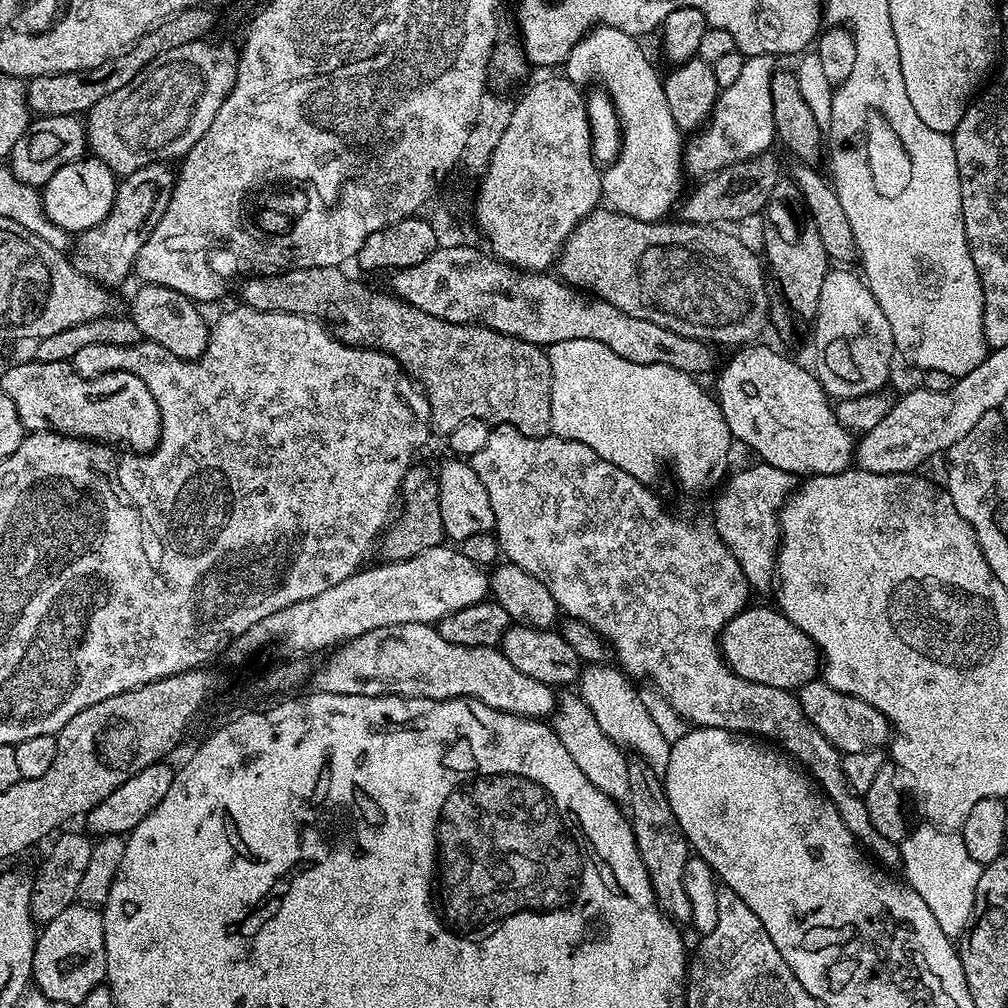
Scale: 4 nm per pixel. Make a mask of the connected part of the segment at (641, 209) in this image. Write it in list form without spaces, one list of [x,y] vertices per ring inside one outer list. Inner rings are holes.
[[[597,26],[570,50],[562,72],[577,86],[601,84],[620,115],[620,153],[600,177],[600,191],[606,204],[608,200],[607,207],[635,220],[660,222],[682,200],[686,140],[674,122],[674,114],[670,114],[661,73],[656,73],[640,44],[643,43],[637,37],[622,30]]]

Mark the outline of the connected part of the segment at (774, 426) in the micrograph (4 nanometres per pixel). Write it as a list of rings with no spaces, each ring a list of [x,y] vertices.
[[[764,342],[755,346],[744,346],[736,352],[719,369],[720,377],[716,380],[714,395],[716,403],[730,426],[733,441],[745,444],[752,452],[757,452],[763,463],[778,470],[786,470],[797,477],[804,478],[809,474],[838,474],[844,472],[854,460],[854,436],[836,420],[836,409],[830,403],[830,397],[824,391],[815,371],[795,364],[788,356],[767,348]]]

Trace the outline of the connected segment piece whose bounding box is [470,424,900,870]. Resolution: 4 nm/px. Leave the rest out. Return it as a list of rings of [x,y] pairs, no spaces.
[[[498,424],[492,428],[490,439],[486,441],[484,449],[478,450],[478,454],[470,457],[470,463],[474,474],[478,474],[478,478],[482,478],[482,486],[486,486],[486,494],[490,494],[490,506],[494,506],[494,518],[496,519],[494,535],[507,563],[516,564],[522,570],[534,574],[534,578],[538,578],[538,582],[542,582],[542,586],[546,586],[546,590],[550,590],[550,594],[554,594],[556,607],[565,617],[580,619],[607,641],[607,647],[613,653],[616,651],[617,661],[615,660],[615,663],[629,677],[635,678],[637,681],[639,681],[638,679],[653,680],[656,683],[653,684],[655,691],[661,692],[668,705],[689,725],[697,728],[721,728],[731,732],[743,732],[750,736],[763,738],[783,749],[795,763],[806,769],[808,775],[816,781],[820,791],[835,802],[838,814],[850,830],[850,834],[854,834],[857,841],[885,869],[900,868],[900,845],[882,838],[882,834],[878,834],[878,830],[874,830],[863,799],[853,792],[852,787],[846,782],[846,774],[842,770],[842,754],[808,721],[799,699],[787,688],[771,688],[762,686],[758,682],[750,682],[746,678],[740,678],[725,662],[724,655],[720,652],[720,632],[728,625],[730,618],[734,618],[742,609],[749,607],[750,589],[746,574],[742,574],[742,566],[738,564],[738,558],[734,558],[734,554],[722,542],[722,538],[716,533],[715,527],[711,523],[691,524],[688,520],[679,520],[678,517],[671,516],[664,509],[663,502],[651,492],[653,489],[649,485],[626,474],[626,470],[618,470],[618,466],[614,466],[614,462],[606,462],[606,458],[598,458],[598,454],[594,454],[594,450],[590,450],[590,446],[582,446],[582,442],[564,440],[560,436],[551,434],[527,436],[514,430],[509,424]]]

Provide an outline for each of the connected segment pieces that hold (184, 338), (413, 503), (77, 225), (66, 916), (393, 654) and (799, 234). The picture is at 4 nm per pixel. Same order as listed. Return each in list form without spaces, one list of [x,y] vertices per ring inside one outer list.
[[[141,283],[140,289],[132,296],[130,319],[138,326],[141,337],[153,340],[158,346],[166,346],[172,354],[178,354],[183,360],[196,360],[208,345],[209,321],[204,321],[201,305],[195,300],[178,294],[170,286]]]
[[[419,466],[409,468],[400,484],[400,496],[402,503],[378,541],[378,552],[381,552],[384,555],[381,557],[388,562],[414,558],[414,554],[422,554],[422,550],[430,550],[446,540],[442,526],[440,481],[433,469],[431,472],[430,469]]]
[[[95,158],[71,160],[43,186],[44,209],[50,222],[66,229],[70,234],[79,234],[98,226],[98,222],[102,222],[102,218],[106,218],[106,214],[110,214],[114,206],[117,183],[116,173],[108,169],[102,160]]]
[[[89,904],[66,906],[54,922],[39,929],[32,963],[31,983],[46,998],[79,1006],[90,990],[101,987],[108,975],[104,945],[104,914]]]
[[[430,624],[382,626],[344,641],[329,656],[332,657],[316,672],[317,692],[435,700],[465,696],[467,700],[480,700],[494,710],[533,718],[551,717],[558,707],[557,693],[549,685],[538,682],[538,678],[514,670],[499,647],[454,646],[454,642],[446,642]]]
[[[791,178],[778,180],[768,204],[764,207],[762,219],[765,252],[763,255],[774,280],[776,275],[776,280],[780,283],[780,292],[784,295],[783,303],[797,317],[800,315],[802,319],[811,321],[818,310],[818,298],[822,298],[822,278],[826,278],[830,271],[830,261],[826,246],[822,246],[822,238],[818,238],[818,229],[814,227],[814,222],[800,199],[798,186]]]

